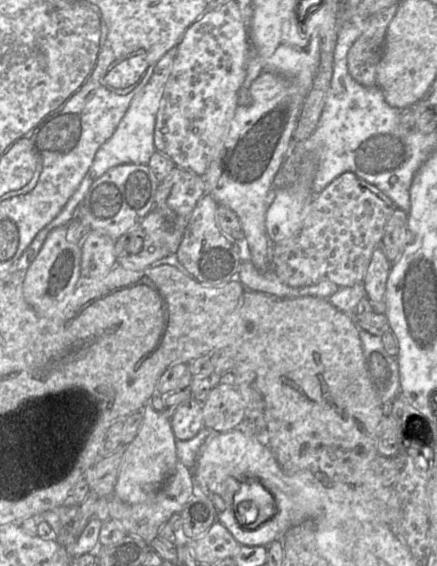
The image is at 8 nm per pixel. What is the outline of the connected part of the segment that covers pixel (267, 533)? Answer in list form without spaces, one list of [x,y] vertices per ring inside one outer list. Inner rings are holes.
[[[245,429],[211,434],[202,446],[192,472],[193,491],[195,481],[214,505],[217,521],[225,526],[240,545],[268,547],[275,540],[282,540],[293,526],[306,520],[324,520],[324,501],[318,488],[305,477],[287,475],[264,440],[258,440]],[[245,482],[260,483],[262,489],[270,493],[275,501],[275,514],[255,529],[246,528],[246,518],[245,527],[239,524],[239,509],[236,510],[233,504],[235,493]]]

